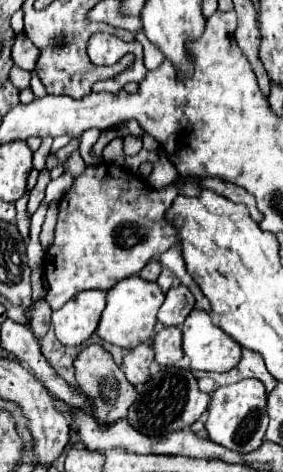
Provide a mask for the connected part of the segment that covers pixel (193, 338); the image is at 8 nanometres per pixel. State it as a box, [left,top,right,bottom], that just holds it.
[182,311,240,373]

